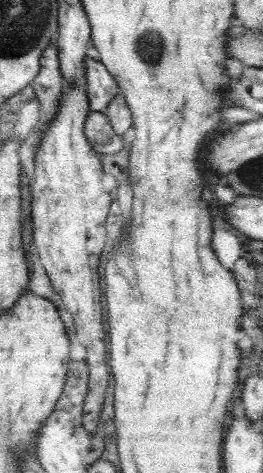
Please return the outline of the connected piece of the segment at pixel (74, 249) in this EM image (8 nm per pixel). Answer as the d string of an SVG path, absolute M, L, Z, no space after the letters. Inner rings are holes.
M47 44L41 52L39 59L39 71L35 78L28 84L33 88L33 101L39 104L39 115L35 126L31 129L27 139L22 144L33 152L33 184L31 189L31 200L29 204L29 221L31 221L31 237L36 257L39 257L39 265L43 267L45 275L49 279L51 287L59 295L63 307L71 314L75 339L85 349L84 362L88 370L87 393L82 403L81 423L87 433L93 433L98 423L99 408L104 400L105 388L109 379L109 368L107 368L107 357L105 356L105 329L101 319L101 289L100 275L101 260L104 253L105 228L104 221L108 215L111 196L101 188L100 157L85 140L83 124L88 114L88 99L86 93L79 88L75 82L70 83L63 90L63 79L59 73L56 47Z

